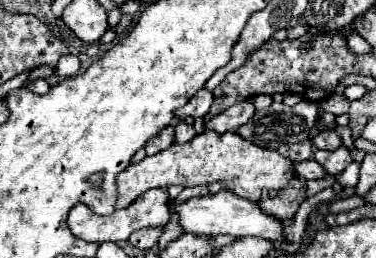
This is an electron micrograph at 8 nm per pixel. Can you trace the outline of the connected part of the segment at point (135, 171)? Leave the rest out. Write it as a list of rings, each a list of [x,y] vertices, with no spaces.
[[[207,130],[199,136],[195,136],[187,144],[171,144],[167,150],[145,156],[141,162],[127,166],[117,176],[119,196],[117,196],[117,208],[127,208],[137,196],[147,192],[149,188],[167,188],[173,184],[181,186],[201,186],[201,184],[221,184],[223,188],[235,192],[241,198],[259,202],[261,194],[275,196],[283,186],[287,186],[295,178],[295,162],[287,156],[281,156],[277,150],[261,148],[245,138],[241,138],[237,132],[227,134],[215,134],[215,130]]]

